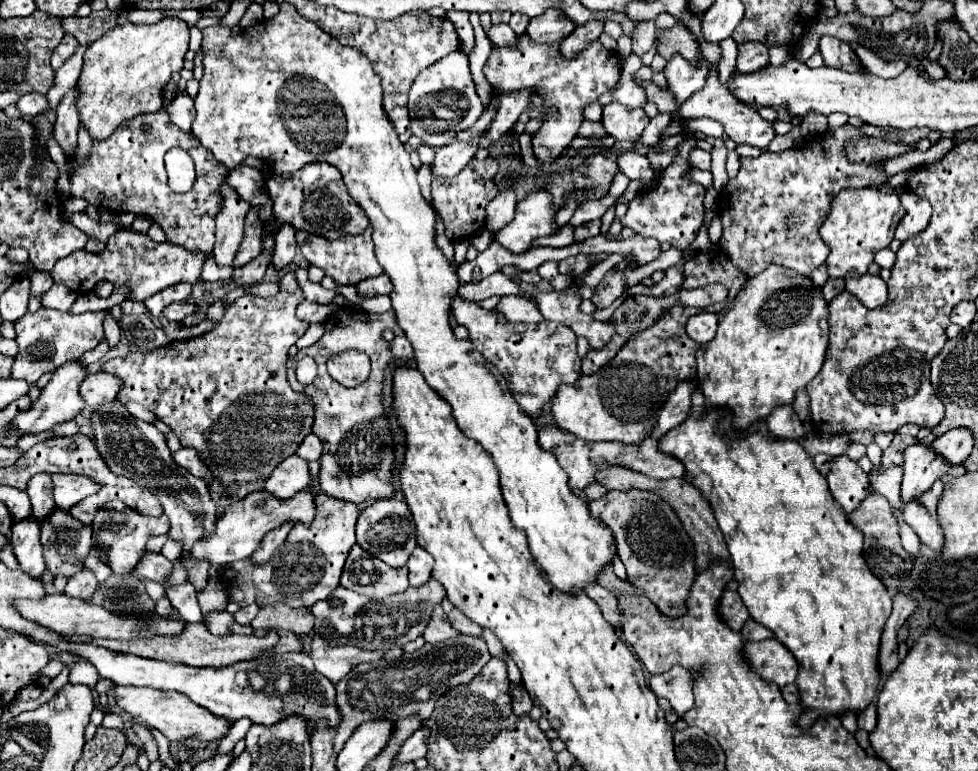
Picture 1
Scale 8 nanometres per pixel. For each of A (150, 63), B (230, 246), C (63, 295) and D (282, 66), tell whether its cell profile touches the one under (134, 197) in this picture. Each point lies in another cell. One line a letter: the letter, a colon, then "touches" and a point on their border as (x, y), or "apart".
A: touches (136, 115)
B: touches (216, 214)
C: apart
D: touches (208, 151)

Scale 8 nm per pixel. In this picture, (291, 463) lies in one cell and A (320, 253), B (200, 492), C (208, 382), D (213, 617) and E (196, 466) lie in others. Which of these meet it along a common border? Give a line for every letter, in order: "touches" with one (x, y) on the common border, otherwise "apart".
A: apart
B: apart
C: touches (274, 468)
D: apart
E: apart

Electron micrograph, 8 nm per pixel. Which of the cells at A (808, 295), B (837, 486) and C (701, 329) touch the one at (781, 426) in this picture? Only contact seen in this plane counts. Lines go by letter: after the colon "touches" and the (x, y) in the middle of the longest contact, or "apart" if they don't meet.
A: touches (777, 407)
B: apart
C: apart

